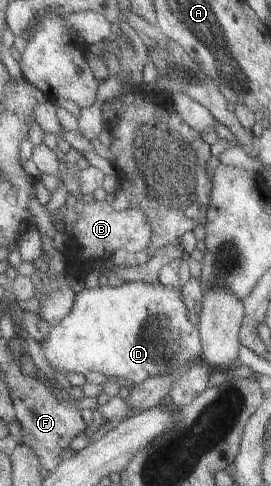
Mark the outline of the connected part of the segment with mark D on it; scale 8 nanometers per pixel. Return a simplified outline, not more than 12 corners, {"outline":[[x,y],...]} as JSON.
{"outline":[[180,287],[84,289],[40,342],[55,373],[141,385],[202,360]]}

